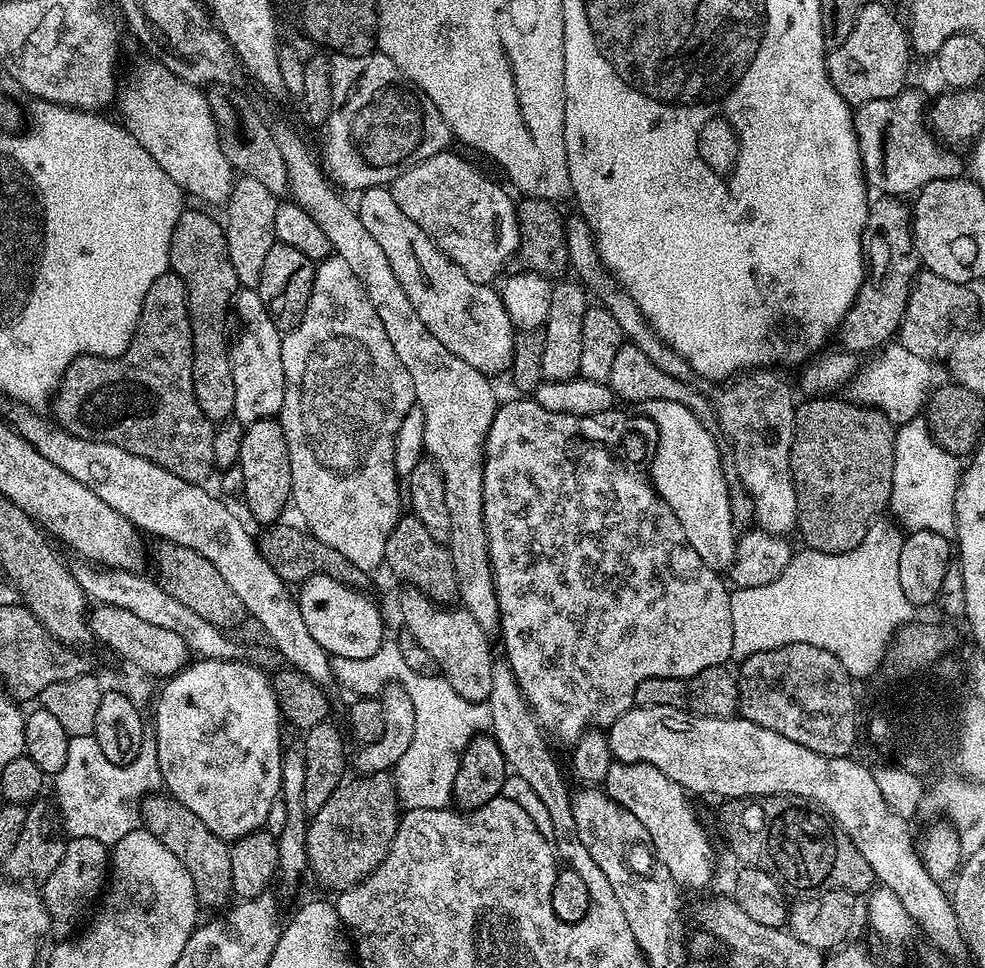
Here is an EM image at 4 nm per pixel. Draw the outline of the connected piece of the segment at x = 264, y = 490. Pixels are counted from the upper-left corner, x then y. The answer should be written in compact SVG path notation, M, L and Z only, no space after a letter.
M279 419L259 420L244 428L238 466L242 470L242 500L248 503L249 514L258 523L264 524L260 526L275 525L292 499L290 450L286 446L286 434Z

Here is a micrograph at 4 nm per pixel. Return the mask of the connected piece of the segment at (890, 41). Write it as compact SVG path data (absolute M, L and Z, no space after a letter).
M869 2L858 14L854 30L850 30L850 38L827 53L828 77L849 105L859 106L878 98L890 98L905 91L908 56L908 32L901 17L899 20L884 4Z

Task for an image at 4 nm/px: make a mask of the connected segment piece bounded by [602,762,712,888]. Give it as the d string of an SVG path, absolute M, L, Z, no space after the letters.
M613 762L602 783L618 806L625 808L638 822L642 822L647 843L652 843L658 859L664 863L669 877L677 885L688 888L704 888L712 880L712 844L708 832L700 825L692 809L689 793L678 782L666 778L662 770L649 764L622 764Z

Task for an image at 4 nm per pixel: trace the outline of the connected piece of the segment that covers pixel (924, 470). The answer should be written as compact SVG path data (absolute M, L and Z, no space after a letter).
M917 418L899 425L894 446L892 493L888 499L895 523L908 532L930 530L934 534L955 537L954 494L958 490L961 471L962 464L957 456L932 437L927 419Z

